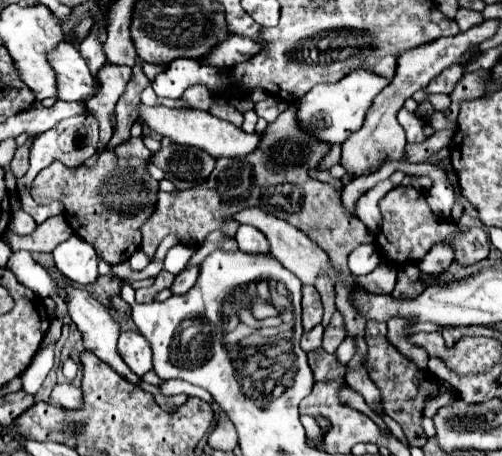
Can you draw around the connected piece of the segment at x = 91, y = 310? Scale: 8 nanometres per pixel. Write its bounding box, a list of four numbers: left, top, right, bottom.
[49,267,139,385]

